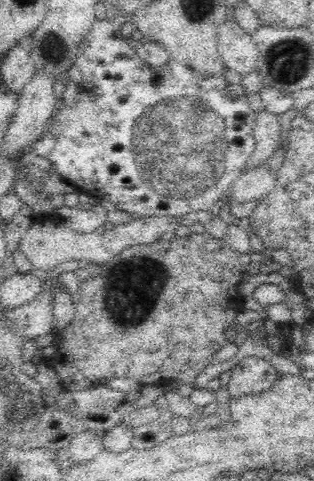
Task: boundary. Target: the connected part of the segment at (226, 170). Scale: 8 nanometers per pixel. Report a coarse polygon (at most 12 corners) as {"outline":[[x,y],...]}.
{"outline":[[97,19],[46,132],[80,193],[210,211],[256,142],[247,94],[151,68]]}

